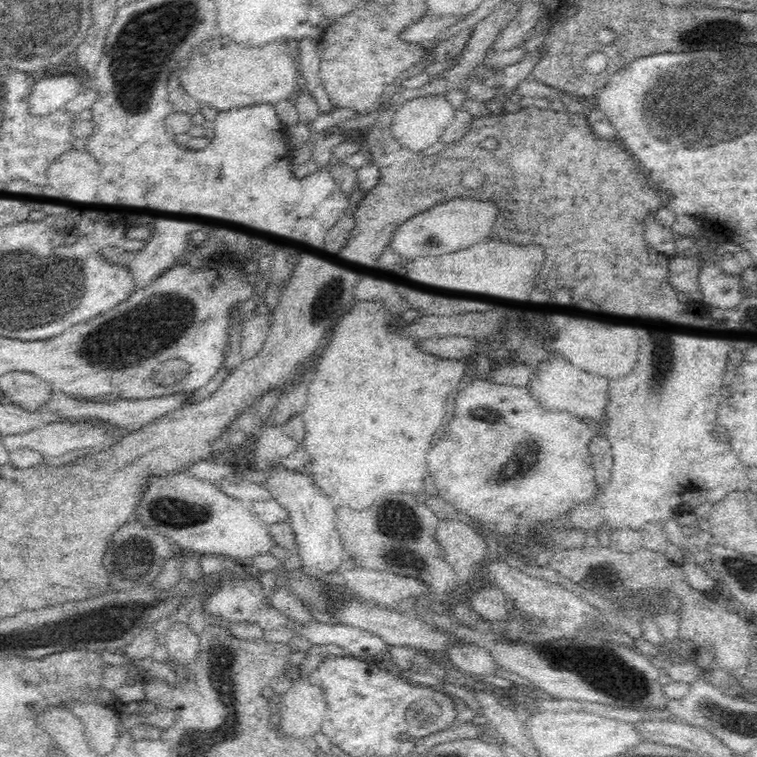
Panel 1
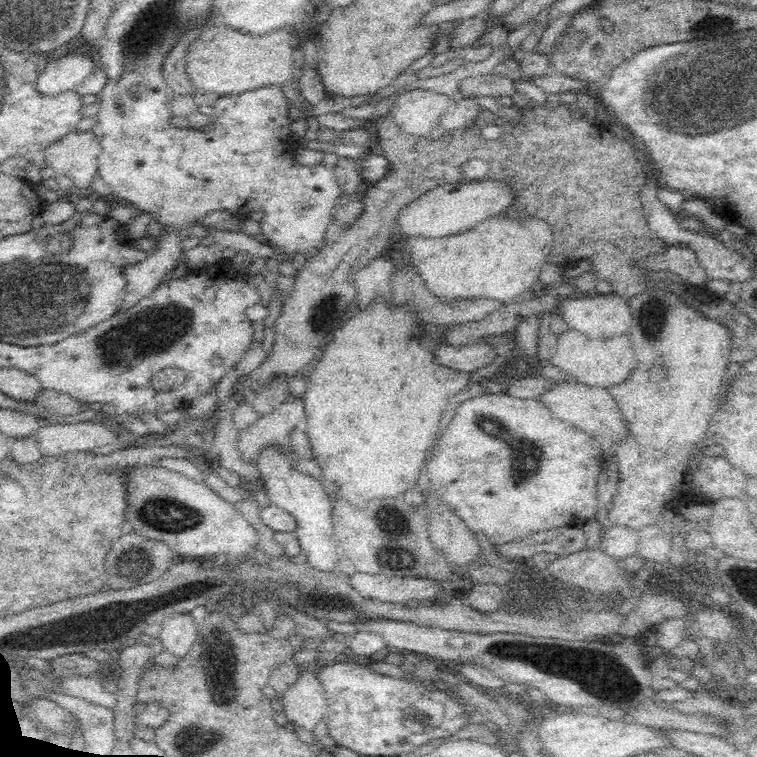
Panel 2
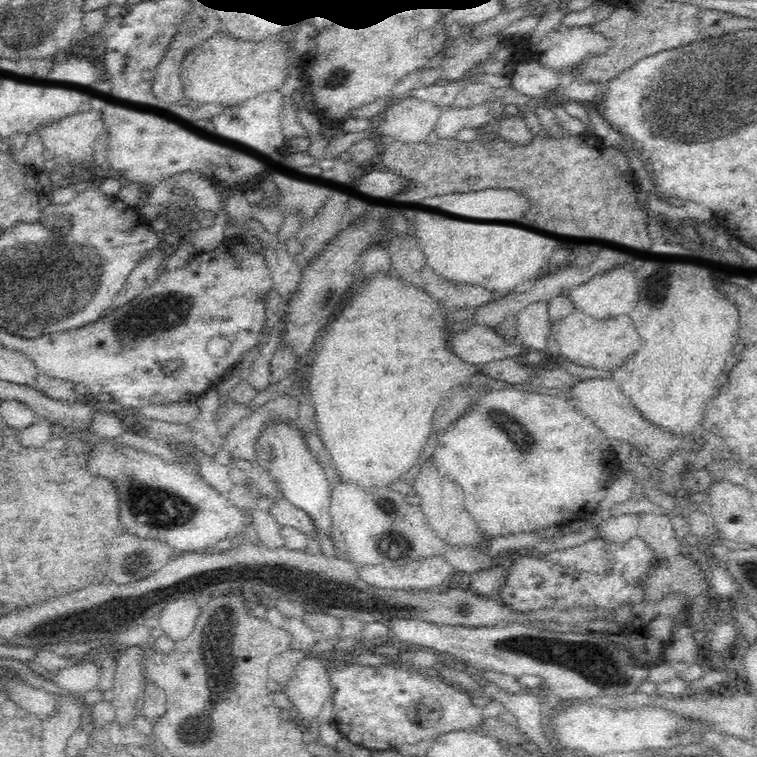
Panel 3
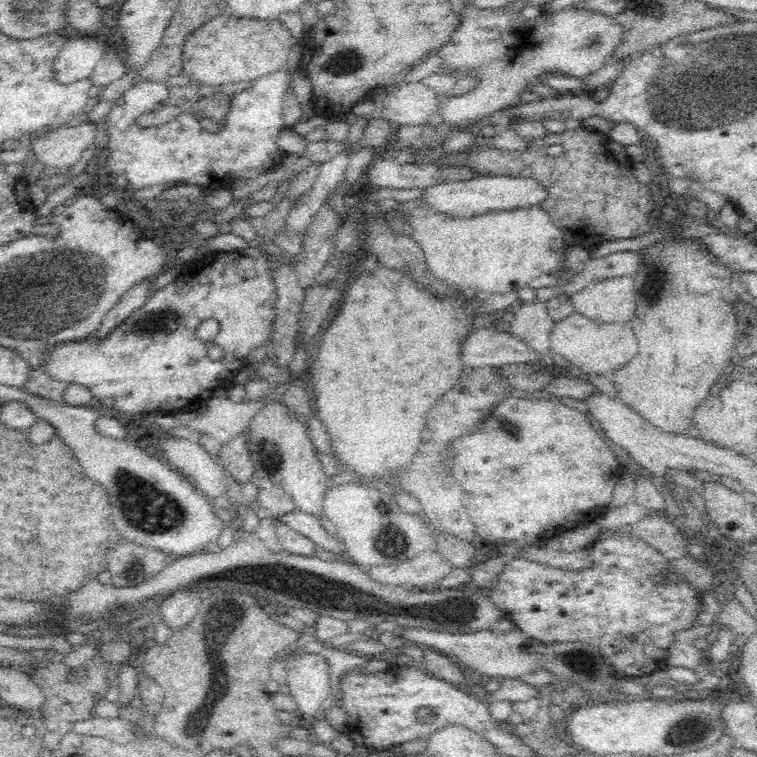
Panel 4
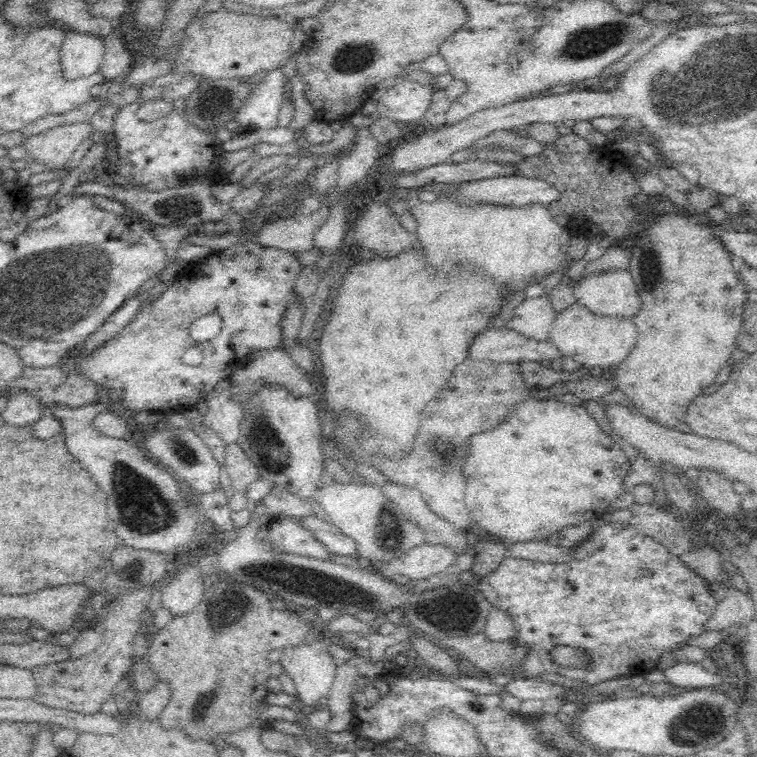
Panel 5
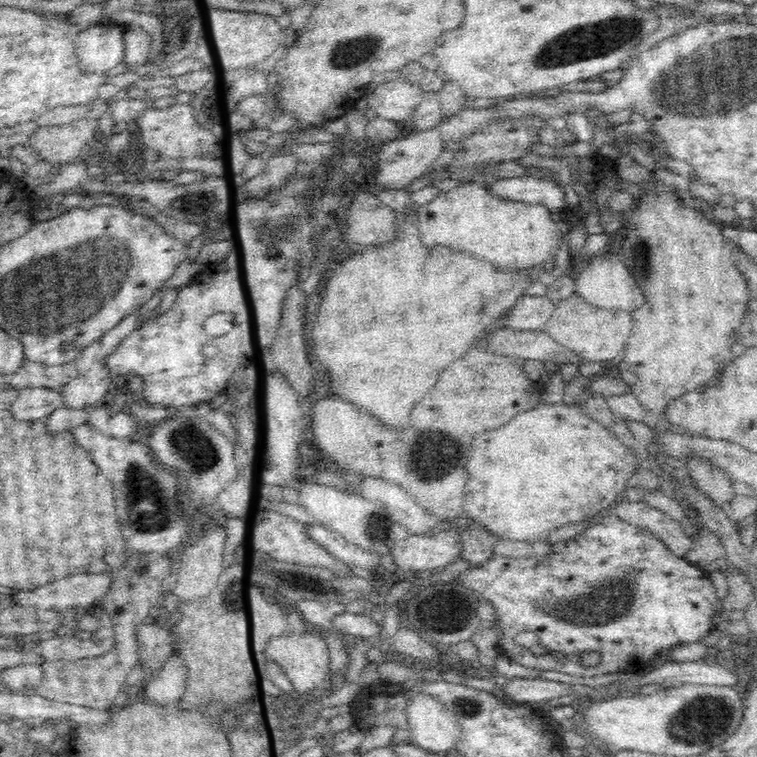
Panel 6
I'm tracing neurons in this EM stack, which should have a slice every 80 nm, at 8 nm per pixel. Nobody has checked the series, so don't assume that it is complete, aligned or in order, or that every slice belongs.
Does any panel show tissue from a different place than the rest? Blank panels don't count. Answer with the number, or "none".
none

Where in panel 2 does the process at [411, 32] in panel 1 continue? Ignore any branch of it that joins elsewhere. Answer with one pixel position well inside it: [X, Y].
[463, 10]

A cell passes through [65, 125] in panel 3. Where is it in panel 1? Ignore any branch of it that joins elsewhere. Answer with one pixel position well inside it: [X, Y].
[76, 175]

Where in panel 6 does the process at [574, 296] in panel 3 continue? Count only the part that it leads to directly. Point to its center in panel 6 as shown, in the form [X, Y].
[605, 284]

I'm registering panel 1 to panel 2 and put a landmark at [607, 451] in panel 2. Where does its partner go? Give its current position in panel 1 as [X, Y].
[609, 439]

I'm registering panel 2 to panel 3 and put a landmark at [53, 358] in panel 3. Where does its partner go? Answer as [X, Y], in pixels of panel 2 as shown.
[51, 367]

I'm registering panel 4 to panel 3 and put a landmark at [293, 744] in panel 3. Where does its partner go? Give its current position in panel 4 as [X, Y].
[292, 747]

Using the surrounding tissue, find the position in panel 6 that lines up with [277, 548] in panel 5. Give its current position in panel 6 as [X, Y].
[260, 550]

